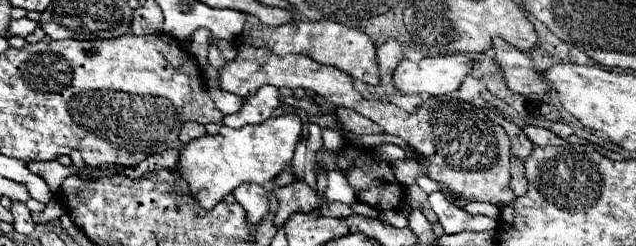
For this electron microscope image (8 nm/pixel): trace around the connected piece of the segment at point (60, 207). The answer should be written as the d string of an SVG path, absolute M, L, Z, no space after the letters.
M57 198L51 200L51 203L47 204L47 207L40 214L31 214L32 219L36 224L44 224L52 220L58 219L66 212L65 206Z

